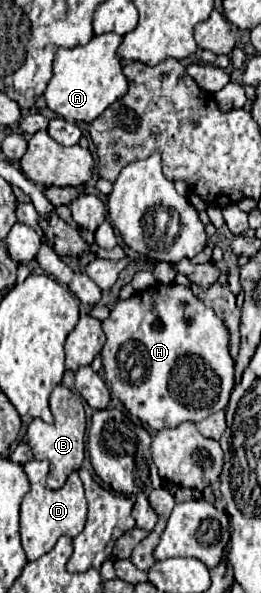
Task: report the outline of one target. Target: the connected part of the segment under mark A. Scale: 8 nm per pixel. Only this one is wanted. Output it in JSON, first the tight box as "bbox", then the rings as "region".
{"bbox":[44,34,128,122],"region":[[[102,34],[94,36],[84,46],[58,48],[54,58],[54,76],[44,92],[48,108],[72,122],[92,122],[114,100],[124,96],[128,92],[128,82],[122,74],[120,58],[116,56],[120,42],[122,38],[118,34]]]}

